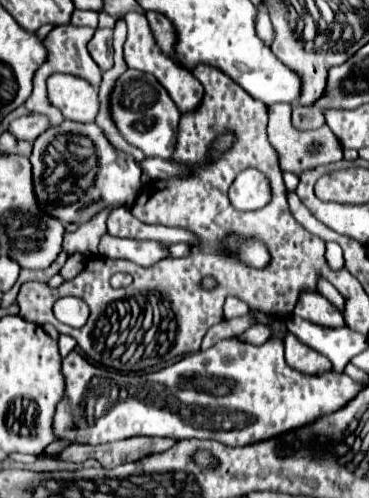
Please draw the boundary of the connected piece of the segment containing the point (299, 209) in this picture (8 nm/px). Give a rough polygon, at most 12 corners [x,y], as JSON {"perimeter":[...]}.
{"perimeter":[[295,192],[288,193],[291,214],[308,232],[324,240],[340,238],[311,215]]}

